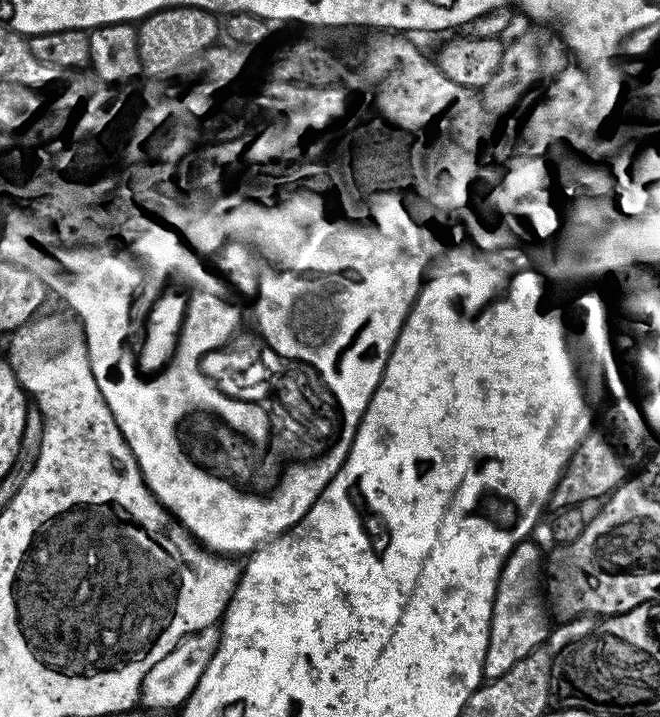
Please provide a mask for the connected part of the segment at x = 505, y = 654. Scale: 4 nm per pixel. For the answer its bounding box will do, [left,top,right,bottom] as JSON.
[484,539,550,678]

